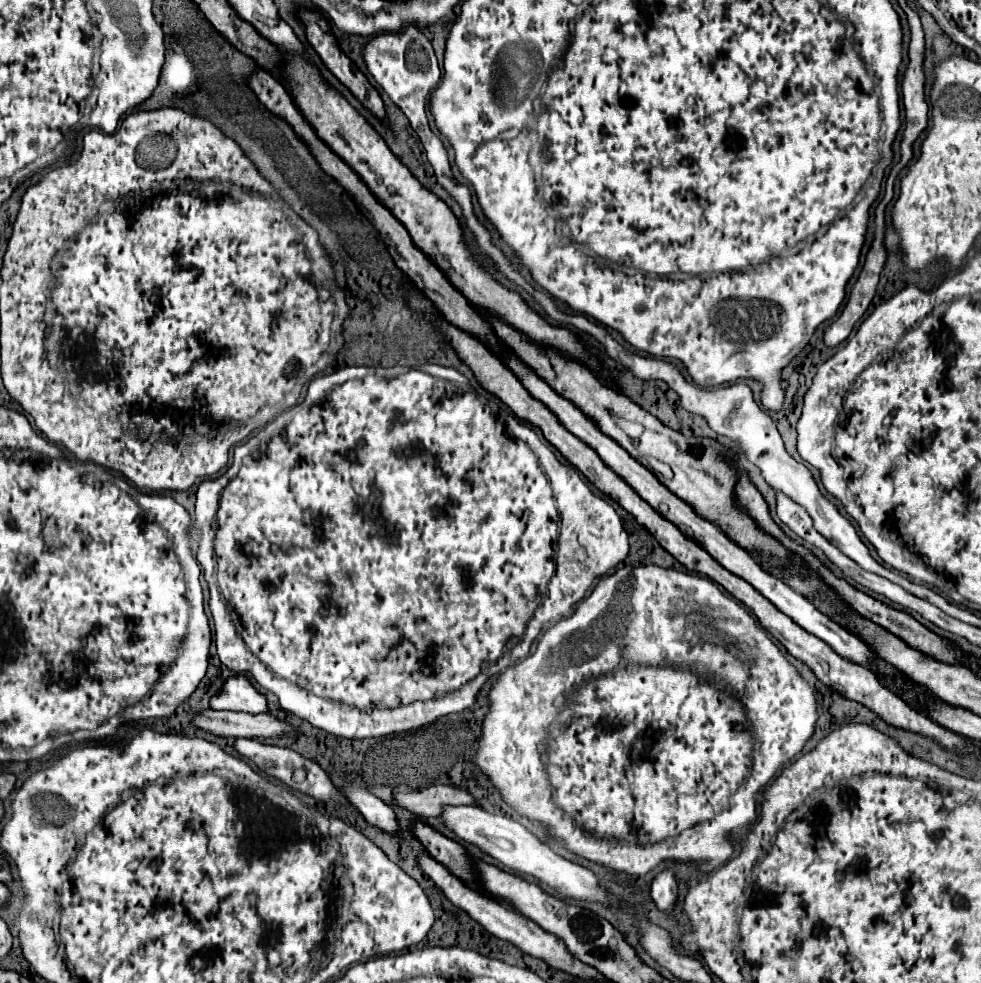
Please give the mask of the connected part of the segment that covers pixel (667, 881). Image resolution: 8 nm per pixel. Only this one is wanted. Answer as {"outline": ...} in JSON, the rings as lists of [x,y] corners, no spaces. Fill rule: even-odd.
{"outline":[[[662,870],[654,880],[652,880],[652,890],[650,890],[652,900],[660,910],[670,910],[676,902],[678,896],[678,886],[674,878],[674,870]]]}

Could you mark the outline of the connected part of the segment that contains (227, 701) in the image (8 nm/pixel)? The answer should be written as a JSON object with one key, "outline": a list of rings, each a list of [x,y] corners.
{"outline":[[[234,674],[234,676],[226,678],[218,696],[210,698],[210,708],[248,712],[248,714],[268,712],[266,698],[252,686],[252,682],[246,674]]]}

